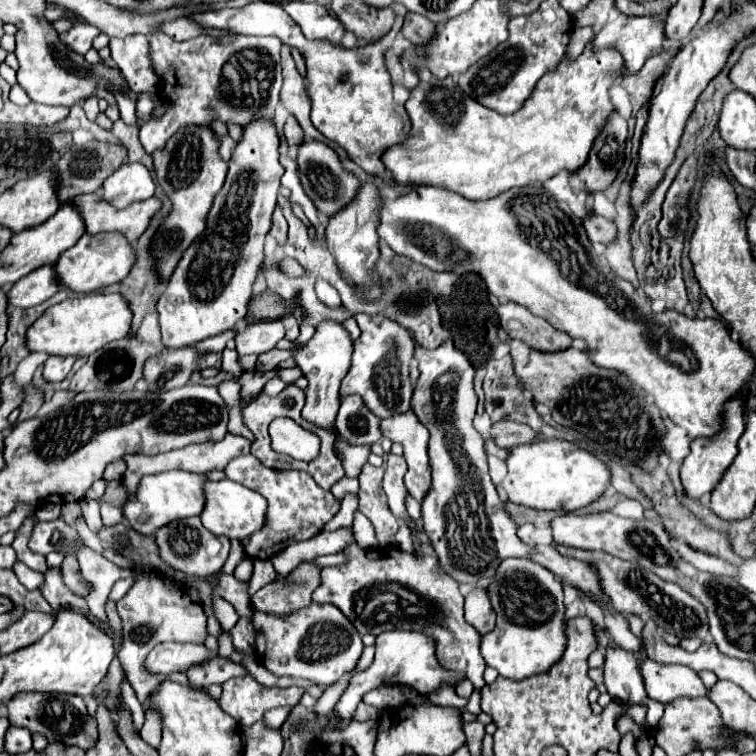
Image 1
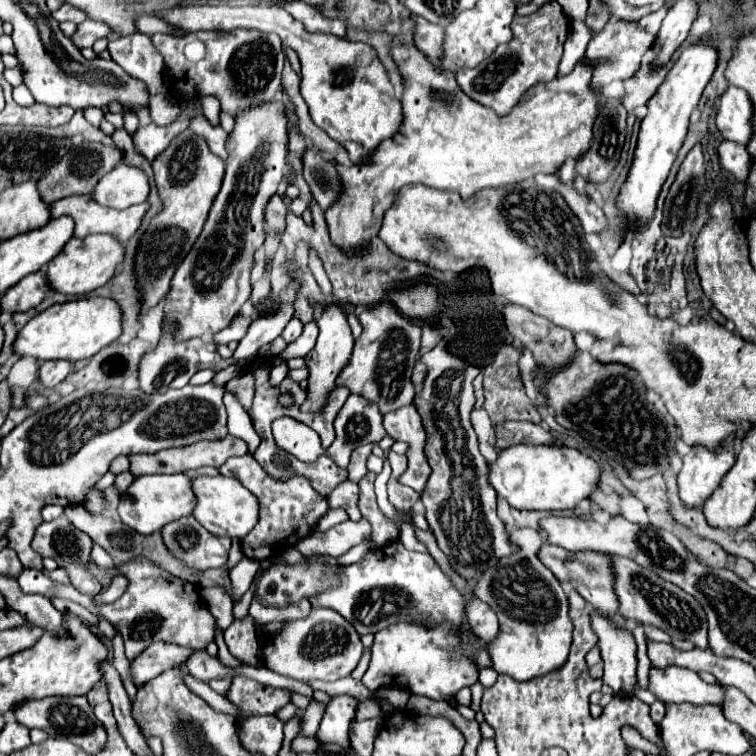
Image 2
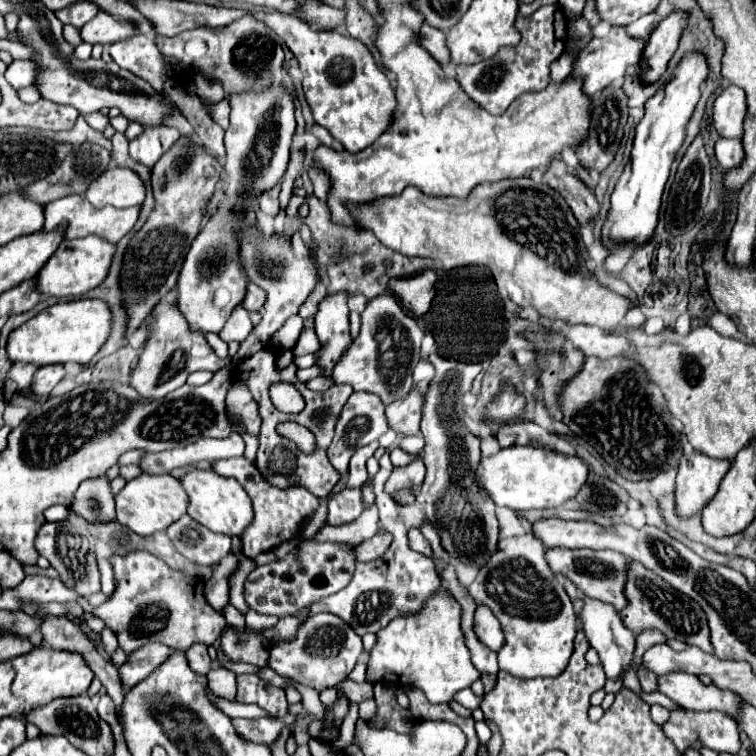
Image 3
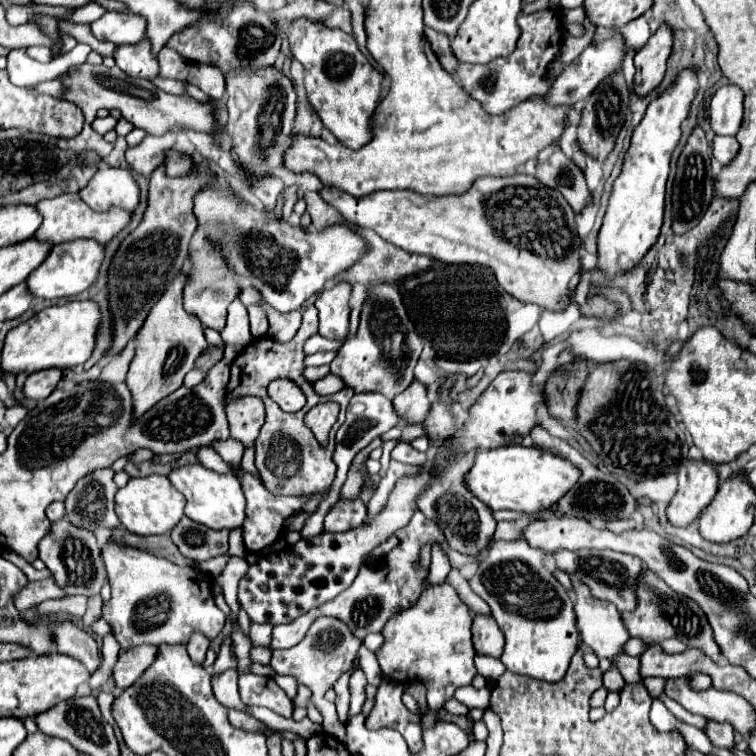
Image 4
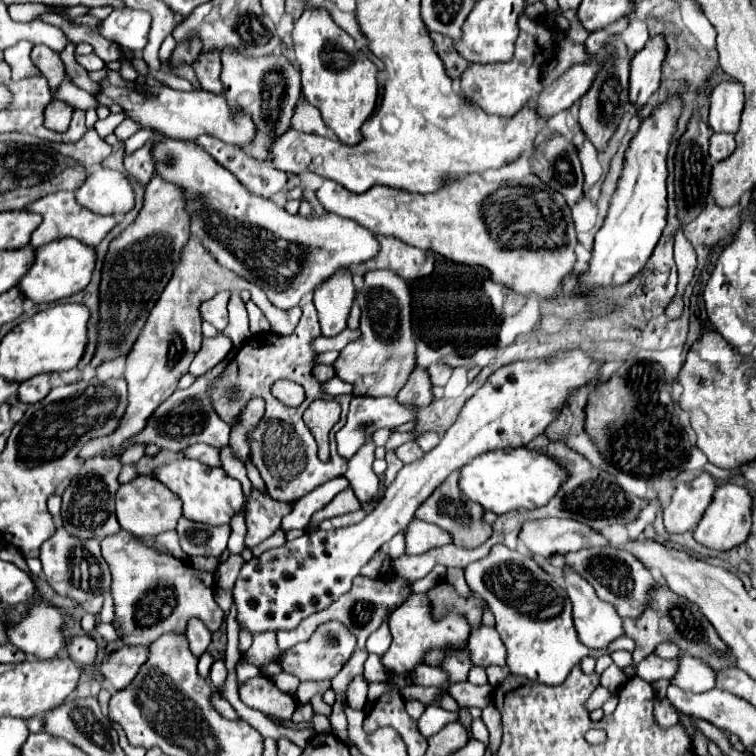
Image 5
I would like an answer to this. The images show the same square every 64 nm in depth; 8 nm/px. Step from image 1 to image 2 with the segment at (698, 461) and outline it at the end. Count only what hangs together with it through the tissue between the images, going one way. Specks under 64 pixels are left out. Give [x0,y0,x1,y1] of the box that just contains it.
[678,438,736,508]

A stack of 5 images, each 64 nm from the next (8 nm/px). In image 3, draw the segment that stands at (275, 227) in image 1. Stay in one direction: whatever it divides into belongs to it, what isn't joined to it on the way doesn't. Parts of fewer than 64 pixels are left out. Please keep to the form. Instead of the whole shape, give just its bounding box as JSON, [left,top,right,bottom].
[258,184,280,216]

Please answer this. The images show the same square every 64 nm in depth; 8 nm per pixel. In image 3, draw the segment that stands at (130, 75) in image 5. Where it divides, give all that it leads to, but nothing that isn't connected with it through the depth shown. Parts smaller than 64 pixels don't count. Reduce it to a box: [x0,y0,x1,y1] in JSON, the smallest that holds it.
[110,34,168,92]

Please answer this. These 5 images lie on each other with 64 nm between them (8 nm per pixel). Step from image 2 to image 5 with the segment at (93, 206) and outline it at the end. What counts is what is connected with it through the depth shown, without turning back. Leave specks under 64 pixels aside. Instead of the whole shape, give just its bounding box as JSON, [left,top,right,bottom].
[26,192,118,246]

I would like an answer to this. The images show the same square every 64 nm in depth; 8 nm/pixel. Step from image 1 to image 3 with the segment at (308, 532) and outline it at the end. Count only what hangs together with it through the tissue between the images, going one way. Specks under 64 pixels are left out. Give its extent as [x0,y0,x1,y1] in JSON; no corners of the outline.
[212,458,320,558]

